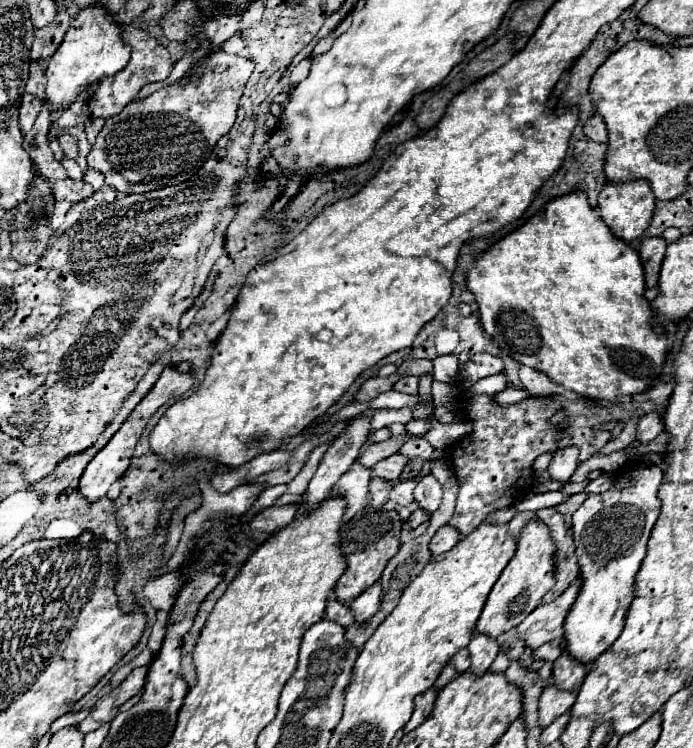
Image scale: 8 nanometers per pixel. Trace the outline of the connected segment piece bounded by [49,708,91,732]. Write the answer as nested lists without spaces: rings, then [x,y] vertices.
[[[86,708],[79,710],[74,713],[68,713],[60,718],[56,719],[52,725],[50,726],[50,732],[58,732],[58,730],[70,727],[70,726],[78,726],[81,721],[83,721],[87,715],[89,714],[91,708]]]

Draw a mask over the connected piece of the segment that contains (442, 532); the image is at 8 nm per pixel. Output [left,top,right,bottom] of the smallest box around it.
[430,526,460,556]

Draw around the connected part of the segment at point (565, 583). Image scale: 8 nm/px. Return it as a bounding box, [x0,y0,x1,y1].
[536,508,580,602]

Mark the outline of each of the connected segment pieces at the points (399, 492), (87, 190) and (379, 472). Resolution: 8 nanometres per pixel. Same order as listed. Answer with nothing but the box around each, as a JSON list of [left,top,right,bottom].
[[390,480,414,504],[54,178,94,202],[372,454,410,480]]

